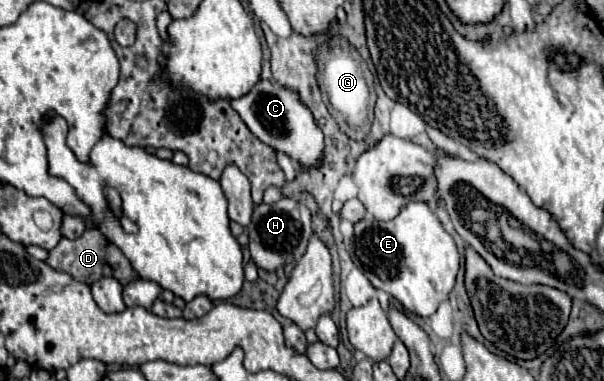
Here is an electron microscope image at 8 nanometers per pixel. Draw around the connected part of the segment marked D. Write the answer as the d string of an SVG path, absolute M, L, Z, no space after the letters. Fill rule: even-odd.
M88 226L80 238L74 238L74 240L62 238L62 240L58 242L58 246L48 252L46 264L52 266L54 270L60 270L60 272L70 274L74 280L84 282L84 284L94 284L96 280L100 280L100 278L104 278L104 276L112 276L112 278L116 278L122 286L126 286L128 282L132 282L132 280L138 278L136 270L130 266L128 258L122 254L122 250L120 250L118 246L114 246L114 244L112 244L98 228L94 228L94 226Z

